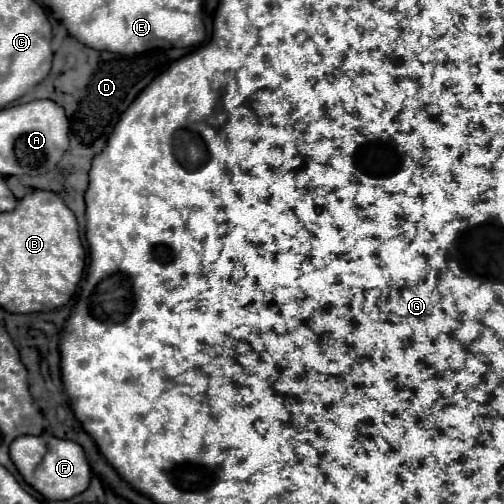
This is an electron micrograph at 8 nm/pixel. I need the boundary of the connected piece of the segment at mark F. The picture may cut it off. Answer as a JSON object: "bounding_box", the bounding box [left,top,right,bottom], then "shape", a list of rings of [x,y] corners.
{"bounding_box":[9,435,91,499],"shape":[[[21,435],[9,445],[9,455],[23,481],[47,499],[71,499],[89,487],[91,469],[83,447],[75,441],[57,439],[53,435]]]}

